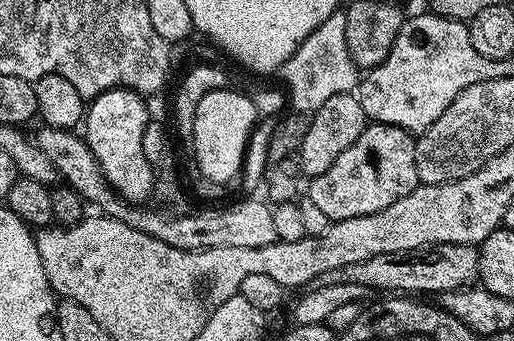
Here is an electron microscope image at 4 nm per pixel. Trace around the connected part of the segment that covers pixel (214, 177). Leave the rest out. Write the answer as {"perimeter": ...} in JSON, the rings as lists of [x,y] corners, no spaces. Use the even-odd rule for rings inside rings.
{"perimeter":[[[233,89],[207,92],[207,96],[199,100],[199,108],[195,108],[191,139],[193,154],[197,157],[197,166],[202,176],[213,182],[229,182],[240,172],[249,137],[253,134],[253,125],[259,122],[252,97]]]}

